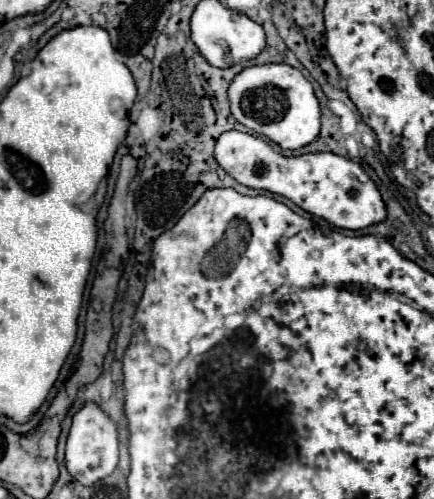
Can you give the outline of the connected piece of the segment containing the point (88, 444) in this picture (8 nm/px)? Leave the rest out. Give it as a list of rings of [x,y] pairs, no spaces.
[[[86,403],[72,421],[66,443],[66,469],[80,483],[98,483],[118,465],[118,435],[114,421],[96,405]]]

